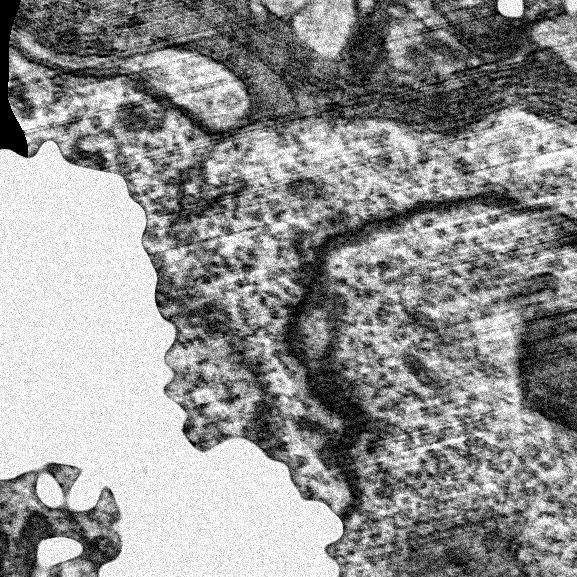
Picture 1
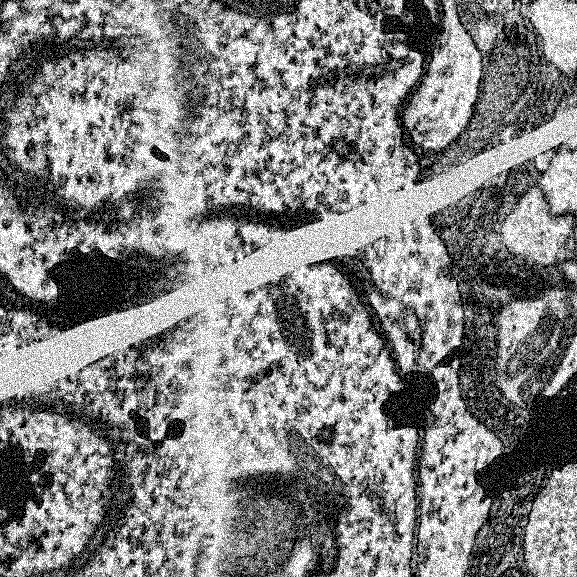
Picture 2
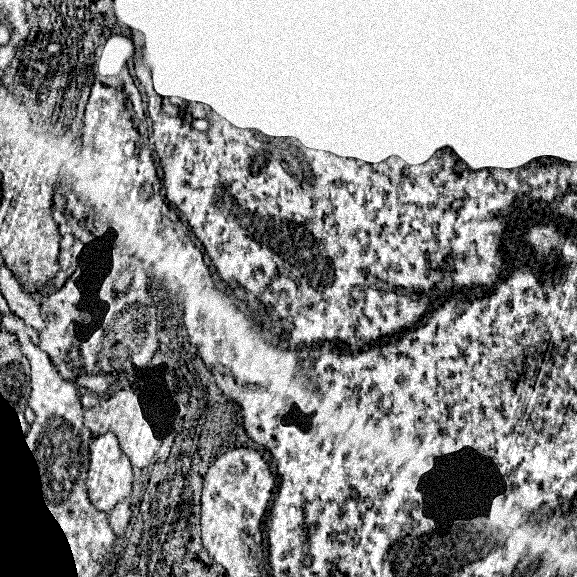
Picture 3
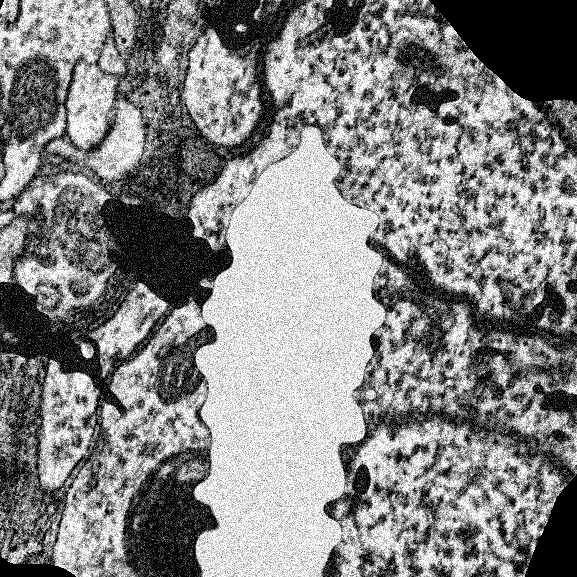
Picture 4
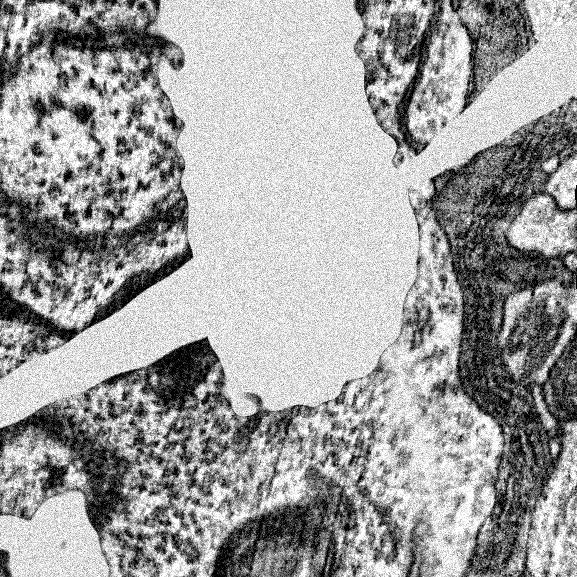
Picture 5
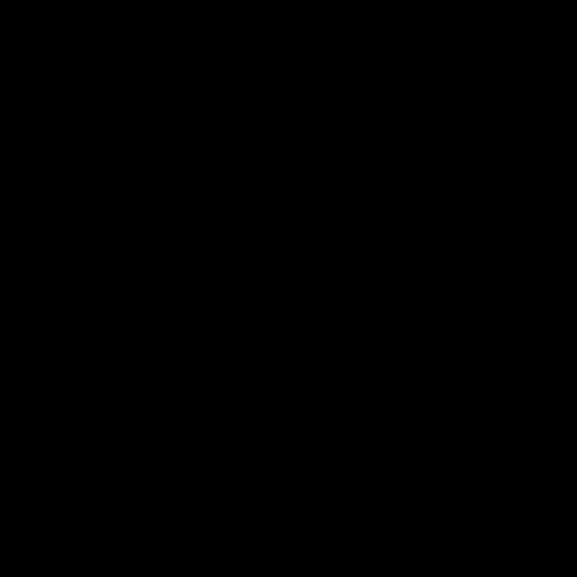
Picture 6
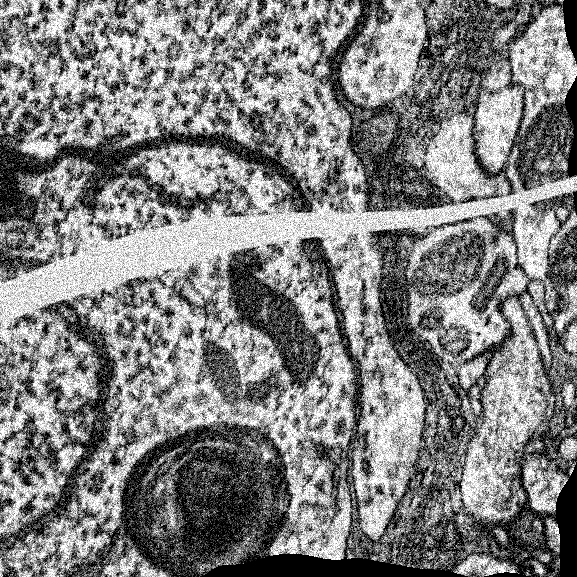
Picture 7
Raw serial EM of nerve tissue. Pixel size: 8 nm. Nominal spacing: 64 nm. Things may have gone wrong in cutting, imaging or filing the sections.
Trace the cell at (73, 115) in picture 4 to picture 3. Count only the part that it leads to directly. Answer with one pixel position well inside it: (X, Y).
(108, 481)

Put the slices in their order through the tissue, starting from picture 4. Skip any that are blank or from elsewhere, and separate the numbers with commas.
4, 7, 3, 2, 5, 1

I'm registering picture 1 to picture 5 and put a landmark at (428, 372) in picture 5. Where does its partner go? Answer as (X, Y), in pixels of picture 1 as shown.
(437, 169)

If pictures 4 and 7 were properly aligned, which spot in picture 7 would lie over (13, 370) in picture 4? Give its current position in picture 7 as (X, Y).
(452, 436)

